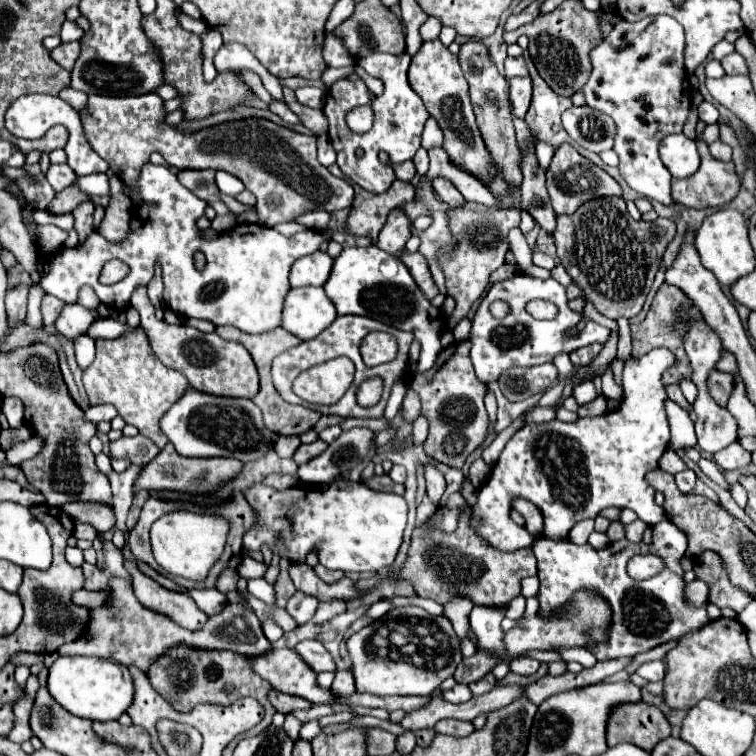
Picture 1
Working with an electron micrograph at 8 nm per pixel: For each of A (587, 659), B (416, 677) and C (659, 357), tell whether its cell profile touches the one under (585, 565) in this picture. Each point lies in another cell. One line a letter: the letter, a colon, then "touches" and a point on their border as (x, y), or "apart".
A: touches (593, 653)
B: apart
C: touches (554, 539)

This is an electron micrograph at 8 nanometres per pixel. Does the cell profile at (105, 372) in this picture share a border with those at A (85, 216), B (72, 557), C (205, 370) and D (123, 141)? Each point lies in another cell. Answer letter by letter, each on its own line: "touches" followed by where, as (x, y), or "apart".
A: apart
B: apart
C: touches (162, 361)
D: apart

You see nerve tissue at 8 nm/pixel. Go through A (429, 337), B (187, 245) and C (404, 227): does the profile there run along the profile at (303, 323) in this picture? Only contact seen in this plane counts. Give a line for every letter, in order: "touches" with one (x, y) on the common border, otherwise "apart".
A: touches (330, 300)
B: touches (283, 307)
C: apart

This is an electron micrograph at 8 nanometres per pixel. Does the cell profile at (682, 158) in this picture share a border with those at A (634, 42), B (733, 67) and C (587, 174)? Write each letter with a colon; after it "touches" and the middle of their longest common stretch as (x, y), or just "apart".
A: touches (660, 156)
B: apart
C: apart

